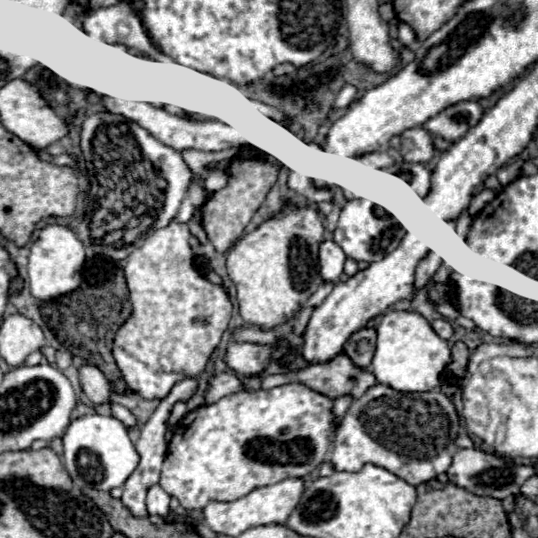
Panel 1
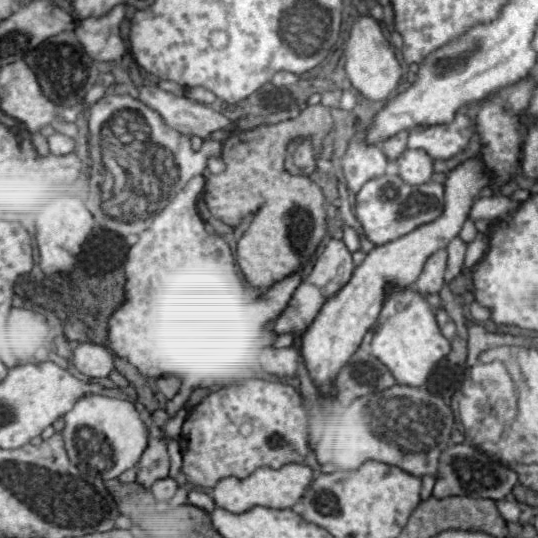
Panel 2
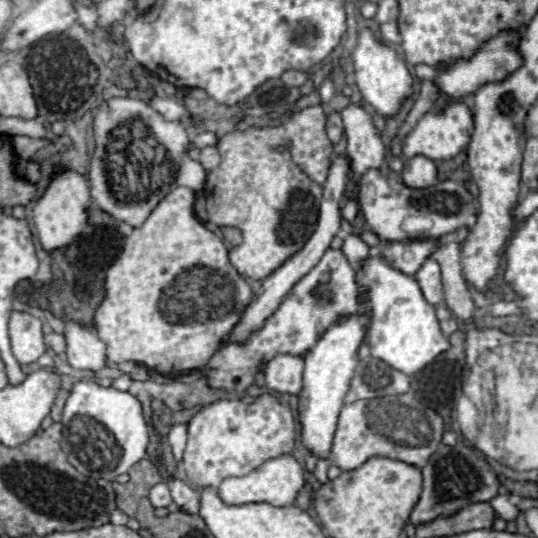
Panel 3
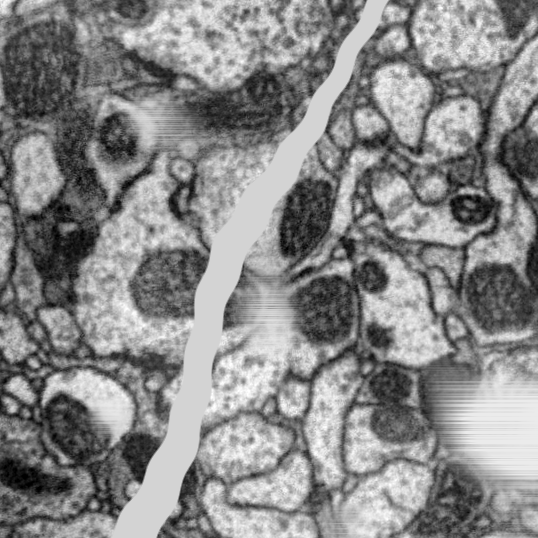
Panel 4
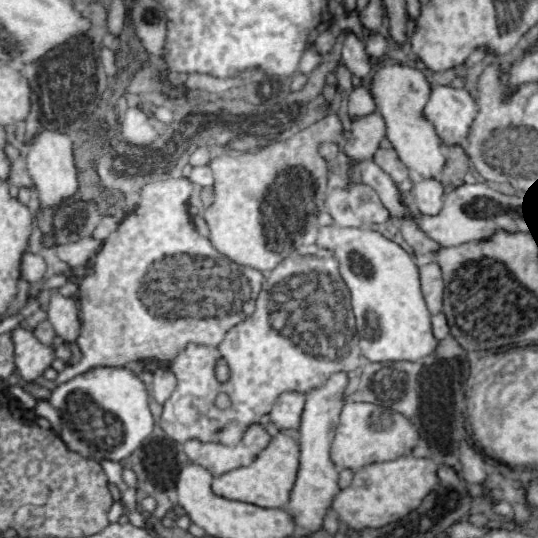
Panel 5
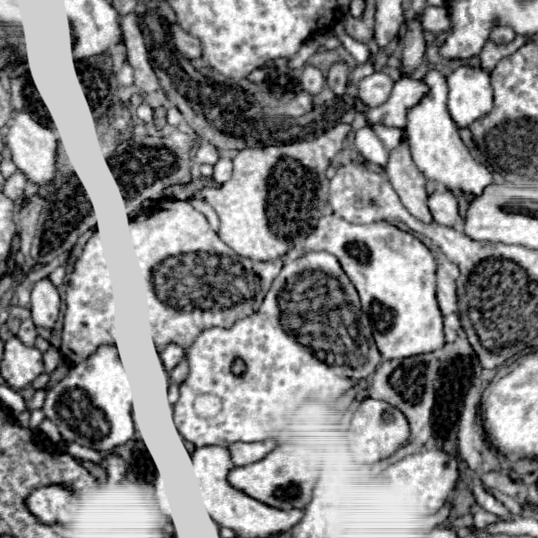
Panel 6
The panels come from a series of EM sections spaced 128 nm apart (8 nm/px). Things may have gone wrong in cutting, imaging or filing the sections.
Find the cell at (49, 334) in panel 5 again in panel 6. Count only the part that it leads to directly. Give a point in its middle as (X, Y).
(27, 335)

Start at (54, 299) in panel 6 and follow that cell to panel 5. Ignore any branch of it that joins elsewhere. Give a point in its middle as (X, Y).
(62, 313)

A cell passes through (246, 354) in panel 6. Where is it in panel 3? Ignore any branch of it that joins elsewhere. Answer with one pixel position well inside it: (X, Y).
(311, 307)

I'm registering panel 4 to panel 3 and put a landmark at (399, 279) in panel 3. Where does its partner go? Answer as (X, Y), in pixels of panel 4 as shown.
(407, 283)

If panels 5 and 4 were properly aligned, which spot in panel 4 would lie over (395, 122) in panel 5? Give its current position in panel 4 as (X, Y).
(404, 126)

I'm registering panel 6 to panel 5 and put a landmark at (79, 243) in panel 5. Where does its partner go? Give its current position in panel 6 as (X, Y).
(67, 246)

